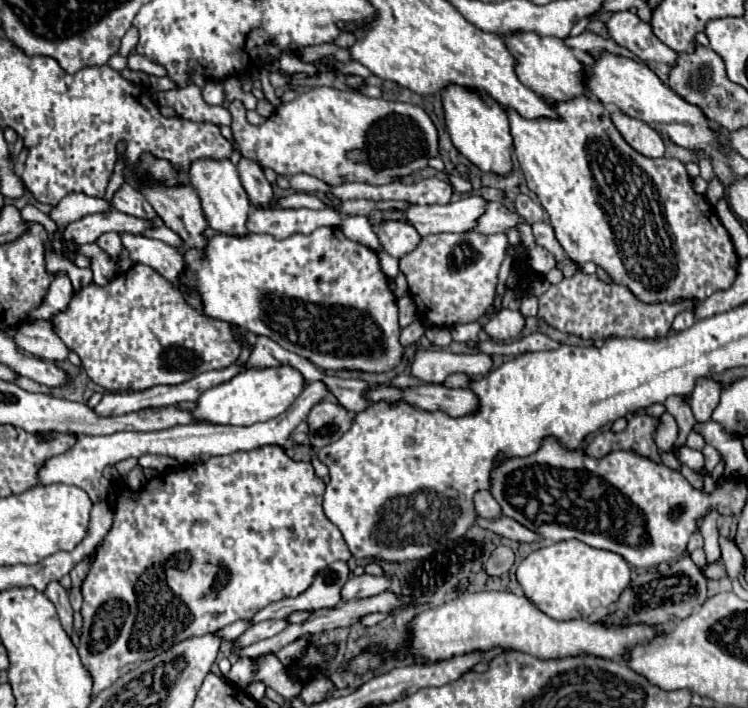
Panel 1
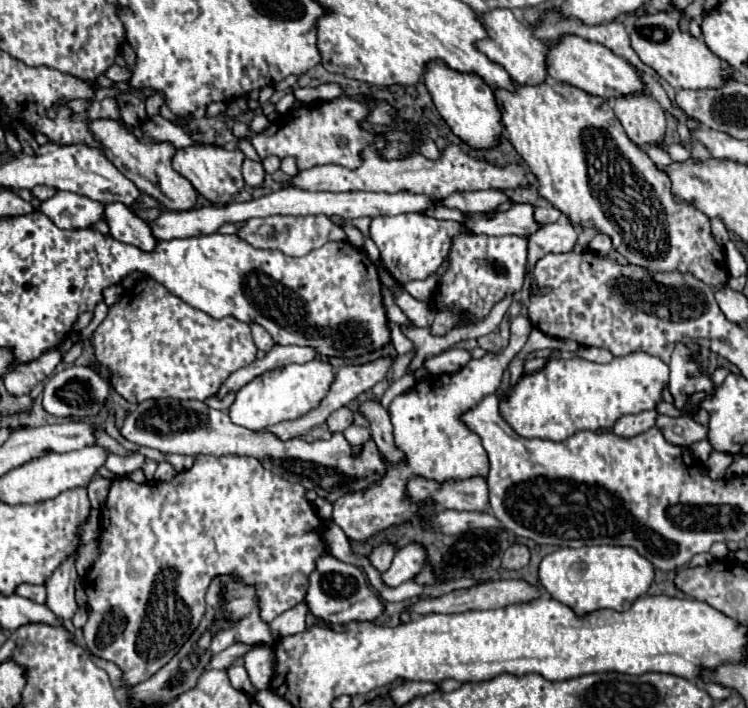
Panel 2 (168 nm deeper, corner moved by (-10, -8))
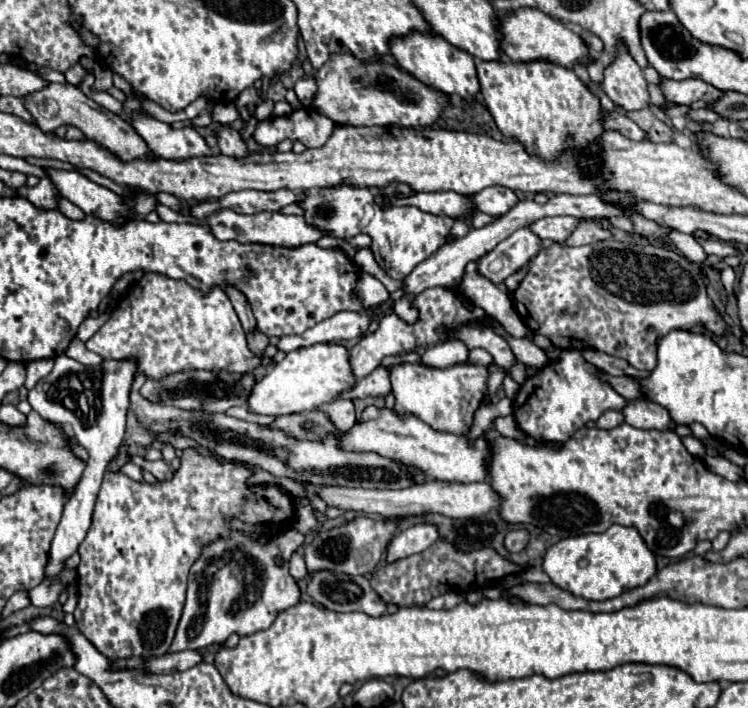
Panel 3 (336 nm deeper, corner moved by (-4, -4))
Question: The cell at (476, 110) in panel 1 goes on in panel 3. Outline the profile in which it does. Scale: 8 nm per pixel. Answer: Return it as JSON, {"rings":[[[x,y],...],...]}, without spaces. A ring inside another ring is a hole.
{"rings":[[[409,36],[409,40],[397,40],[397,44],[393,44],[391,54],[395,56],[397,64],[405,72],[415,76],[423,84],[435,90],[441,90],[449,98],[461,96],[467,104],[473,104],[477,92],[481,90],[479,80],[477,80],[477,70],[473,64],[473,56],[469,56],[467,52],[461,52],[459,48],[453,48],[441,36]]]}

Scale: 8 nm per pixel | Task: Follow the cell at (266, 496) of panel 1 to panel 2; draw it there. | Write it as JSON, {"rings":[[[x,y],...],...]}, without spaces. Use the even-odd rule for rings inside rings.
{"rings":[[[199,454],[199,456],[195,456],[195,462],[189,470],[179,472],[175,478],[171,478],[167,482],[137,484],[129,478],[117,478],[111,482],[107,502],[101,508],[101,536],[99,536],[99,546],[97,546],[99,554],[97,554],[95,564],[91,566],[91,570],[85,576],[85,594],[87,594],[87,608],[89,608],[89,618],[87,618],[87,624],[83,626],[85,646],[95,656],[115,662],[123,670],[123,680],[127,686],[135,686],[135,684],[151,678],[159,668],[163,668],[175,656],[175,652],[179,652],[179,648],[187,642],[191,632],[199,626],[203,612],[205,612],[207,586],[209,586],[211,578],[219,576],[219,574],[235,574],[243,582],[257,586],[257,596],[261,602],[259,604],[261,618],[265,622],[271,622],[275,616],[283,614],[285,610],[293,608],[297,602],[301,602],[305,598],[309,574],[315,568],[315,560],[325,554],[325,544],[321,538],[323,528],[325,528],[323,520],[317,516],[313,504],[307,502],[307,498],[305,498],[305,488],[301,484],[293,484],[293,482],[287,482],[287,480],[275,476],[273,472],[265,470],[259,464],[259,460],[255,460],[255,458],[239,458],[239,456],[215,458],[215,456]]]}

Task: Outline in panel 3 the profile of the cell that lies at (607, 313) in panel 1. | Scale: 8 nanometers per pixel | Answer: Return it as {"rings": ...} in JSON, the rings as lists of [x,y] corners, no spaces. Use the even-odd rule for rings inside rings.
{"rings":[[[603,240],[581,248],[561,248],[561,244],[555,242],[533,256],[527,276],[513,292],[513,304],[529,330],[547,336],[555,348],[595,348],[627,360],[637,370],[649,372],[657,366],[657,342],[671,330],[703,326],[715,336],[727,334],[727,324],[707,296],[701,272],[685,256],[655,244]]]}

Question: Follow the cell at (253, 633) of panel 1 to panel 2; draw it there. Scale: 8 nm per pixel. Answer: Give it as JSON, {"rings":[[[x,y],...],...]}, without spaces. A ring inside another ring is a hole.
{"rings":[[[233,644],[233,646],[229,646],[227,650],[223,650],[223,652],[219,652],[219,654],[215,654],[211,660],[209,660],[209,664],[207,664],[207,668],[229,668],[237,658],[241,658],[249,648],[253,648],[253,646],[247,646],[247,644]]]}

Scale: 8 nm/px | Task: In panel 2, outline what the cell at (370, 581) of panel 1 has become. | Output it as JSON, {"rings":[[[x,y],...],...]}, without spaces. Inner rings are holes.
{"rings":[[[411,542],[407,546],[403,546],[393,562],[391,562],[391,568],[387,572],[383,572],[383,580],[387,586],[399,586],[407,580],[411,580],[425,564],[427,560],[427,550],[423,544],[419,542]]]}

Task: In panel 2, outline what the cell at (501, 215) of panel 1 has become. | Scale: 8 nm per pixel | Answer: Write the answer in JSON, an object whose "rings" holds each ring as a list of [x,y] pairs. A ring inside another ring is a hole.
{"rings":[[[559,218],[557,222],[539,228],[535,234],[527,236],[529,240],[529,266],[531,270],[539,258],[549,252],[571,252],[577,244],[579,232],[567,218]]]}

